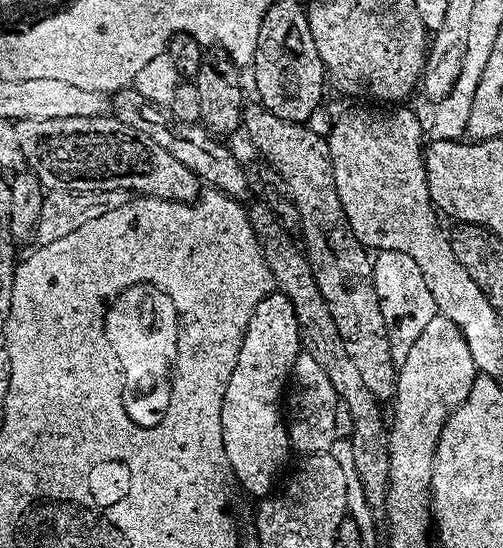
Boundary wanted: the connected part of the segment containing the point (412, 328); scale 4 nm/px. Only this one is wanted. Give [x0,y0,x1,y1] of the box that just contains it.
[372,251,438,368]

